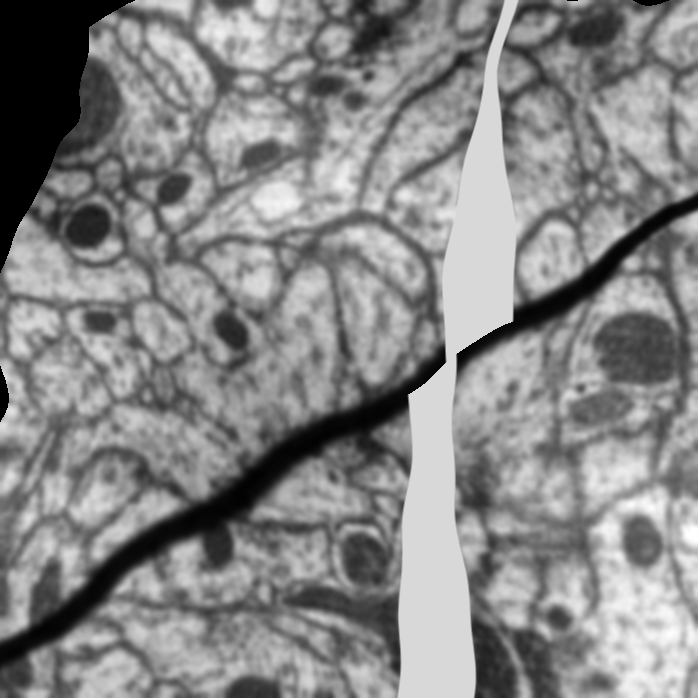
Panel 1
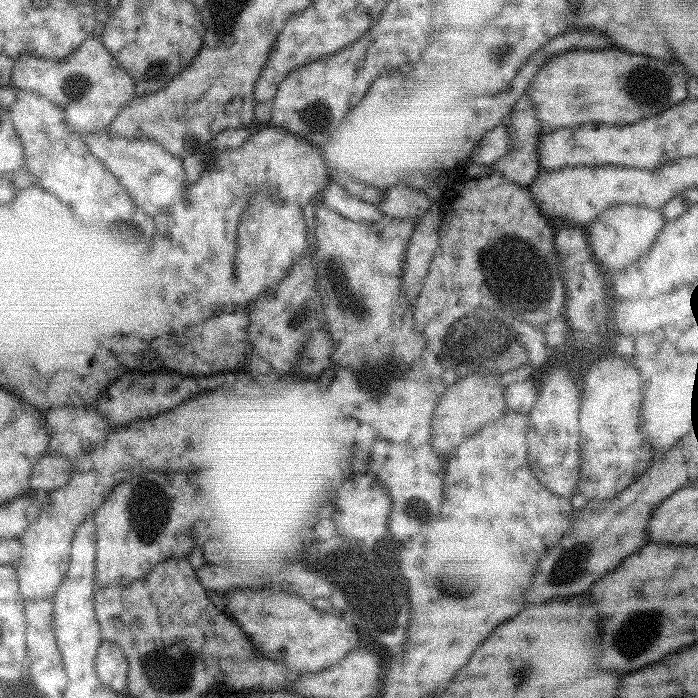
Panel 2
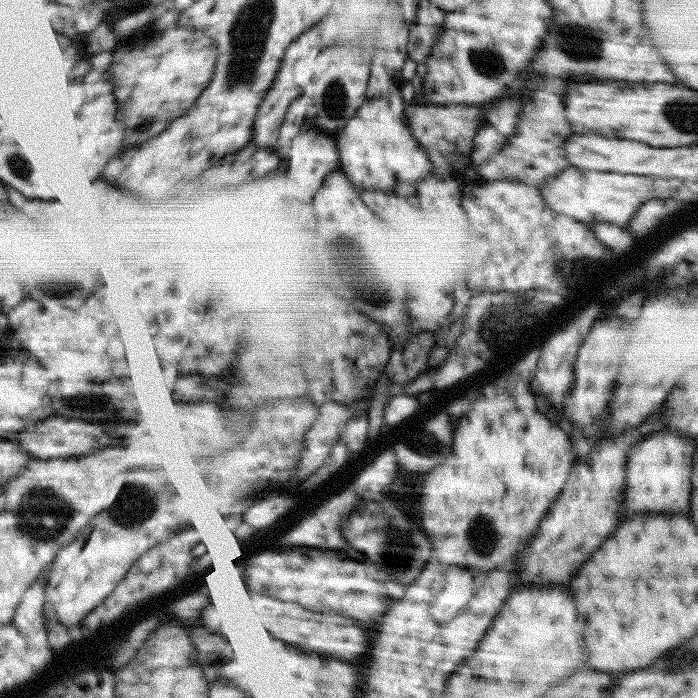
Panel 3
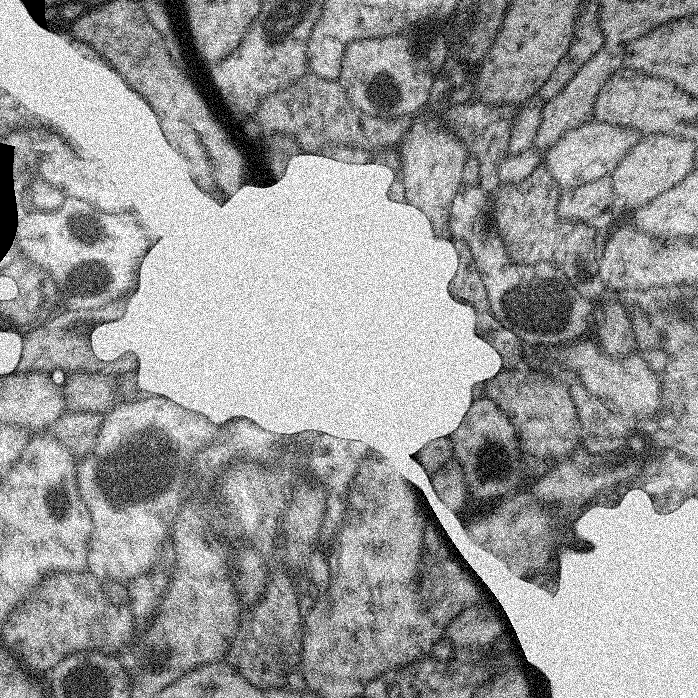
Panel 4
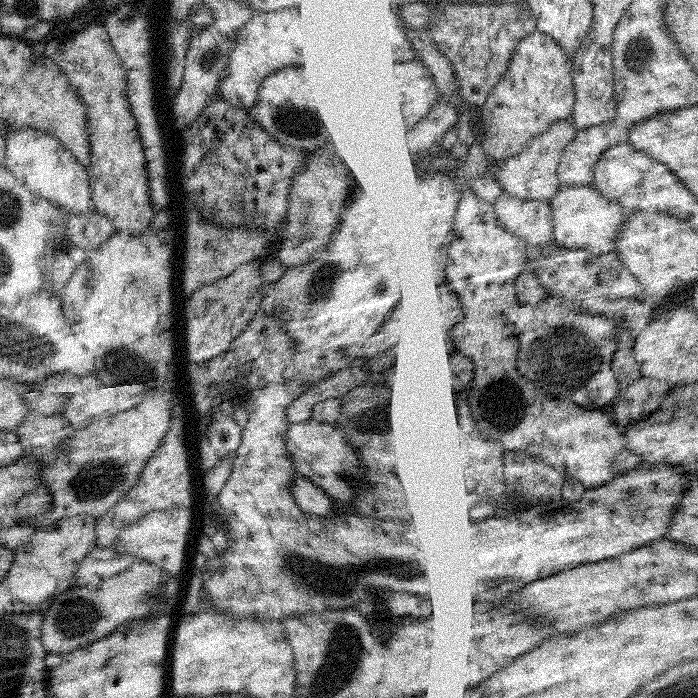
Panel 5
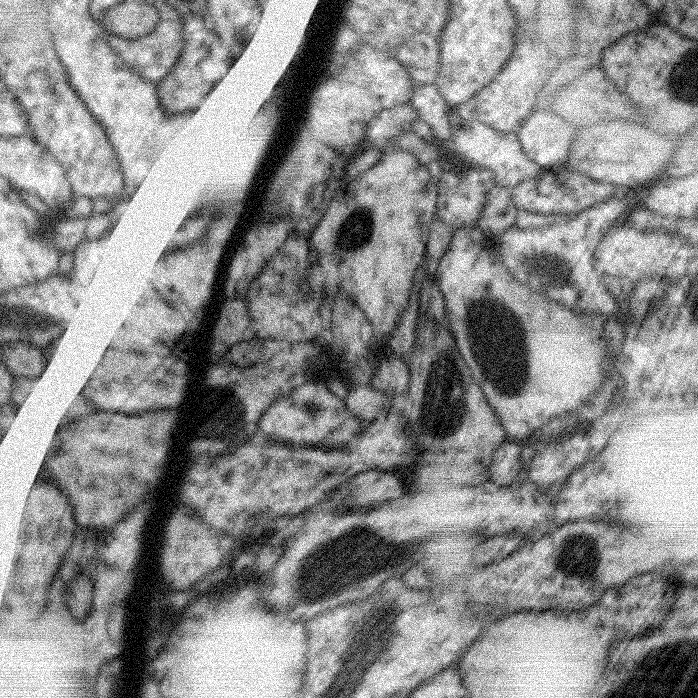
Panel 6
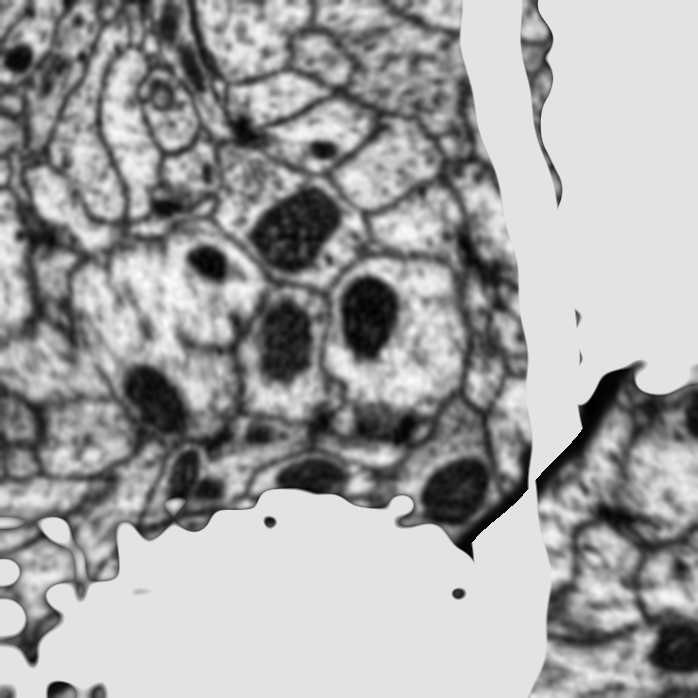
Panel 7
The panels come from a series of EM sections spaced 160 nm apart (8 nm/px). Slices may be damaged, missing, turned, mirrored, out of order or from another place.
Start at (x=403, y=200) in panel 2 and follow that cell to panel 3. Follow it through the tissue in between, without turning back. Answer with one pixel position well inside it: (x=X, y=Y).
(x=438, y=198)

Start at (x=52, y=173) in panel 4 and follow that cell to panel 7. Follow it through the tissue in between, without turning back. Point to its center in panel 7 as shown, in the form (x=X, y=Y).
(x=58, y=203)

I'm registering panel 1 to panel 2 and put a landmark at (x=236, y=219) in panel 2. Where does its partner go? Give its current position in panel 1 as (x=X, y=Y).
(x=333, y=326)

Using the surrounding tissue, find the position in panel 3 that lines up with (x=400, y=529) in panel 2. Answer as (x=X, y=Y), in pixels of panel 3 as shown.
(x=424, y=480)

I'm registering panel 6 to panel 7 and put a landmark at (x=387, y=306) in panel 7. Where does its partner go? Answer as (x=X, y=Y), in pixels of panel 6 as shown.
(x=347, y=232)

